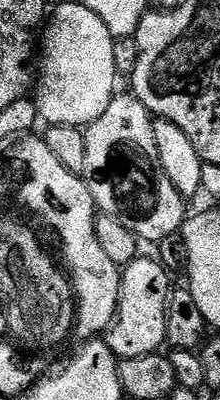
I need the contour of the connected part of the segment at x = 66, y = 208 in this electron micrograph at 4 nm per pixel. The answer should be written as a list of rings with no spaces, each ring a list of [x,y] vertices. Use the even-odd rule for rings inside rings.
[[[27,133],[17,142],[18,163],[22,163],[20,170],[28,172],[26,200],[34,206],[34,211],[46,215],[46,219],[62,231],[62,239],[66,239],[66,256],[70,259],[70,267],[74,267],[74,279],[78,279],[78,295],[82,295],[84,333],[81,338],[89,341],[105,336],[118,316],[122,268],[104,254],[100,241],[96,241],[96,208],[92,193],[79,172],[60,165],[60,160],[52,154],[52,149],[48,149],[41,134]]]

